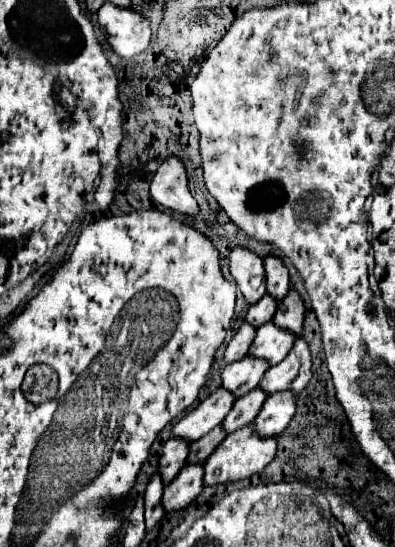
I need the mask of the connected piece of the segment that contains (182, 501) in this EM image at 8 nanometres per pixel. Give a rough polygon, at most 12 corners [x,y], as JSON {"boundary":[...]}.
{"boundary":[[185,465],[163,491],[165,513],[203,491],[203,467]]}

